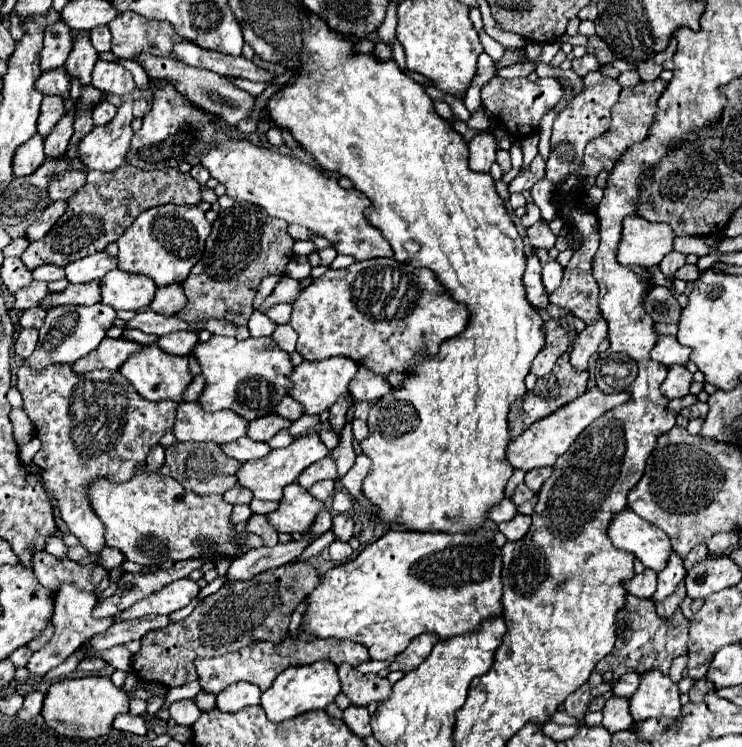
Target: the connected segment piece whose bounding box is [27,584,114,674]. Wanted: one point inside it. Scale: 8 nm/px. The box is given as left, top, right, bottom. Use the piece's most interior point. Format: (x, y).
(74, 625)

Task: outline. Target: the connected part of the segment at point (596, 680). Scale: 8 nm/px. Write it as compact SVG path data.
M631 594L625 596L625 606L617 612L617 646L613 650L613 654L617 654L617 658L603 658L595 670L589 676L589 686L583 690L579 688L575 694L571 694L565 700L565 712L569 712L575 718L583 718L587 712L587 704L591 702L591 698L599 696L599 686L597 684L607 684L605 690L609 690L609 682L603 680L605 672L613 672L613 674L625 674L635 670L637 674L647 672L647 670L661 670L663 674L669 672L671 660L675 656L687 654L687 632L689 632L689 620L681 614L675 612L675 616L671 620L663 620L657 612L655 612L655 604L651 600L643 600L643 598L635 598Z

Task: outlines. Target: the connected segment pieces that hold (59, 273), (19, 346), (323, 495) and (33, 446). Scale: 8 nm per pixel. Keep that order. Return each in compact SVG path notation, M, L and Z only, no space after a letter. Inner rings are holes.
M39 266L33 270L33 278L43 280L43 282L51 282L51 280L65 278L65 272L61 266Z
M29 328L29 330L21 330L19 336L17 336L17 342L15 342L15 354L19 358L29 358L31 352L35 350L35 344L37 344L37 336L39 332L35 328Z
M321 480L321 482L315 482L311 488L309 488L309 494L321 502L327 502L331 498L335 490L335 482L333 480Z
M35 436L31 442L27 442L27 444L23 444L23 446L19 446L19 458L23 460L23 464L31 464L31 460L33 460L33 456L35 456L35 452L41 448L41 442L39 442L39 438Z

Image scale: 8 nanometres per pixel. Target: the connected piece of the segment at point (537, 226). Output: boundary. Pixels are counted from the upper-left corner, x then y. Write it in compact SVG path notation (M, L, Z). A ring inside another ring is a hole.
M539 220L535 222L533 226L529 226L527 230L527 238L531 242L533 248L543 248L543 250L549 250L555 246L555 234L549 230L549 224Z

